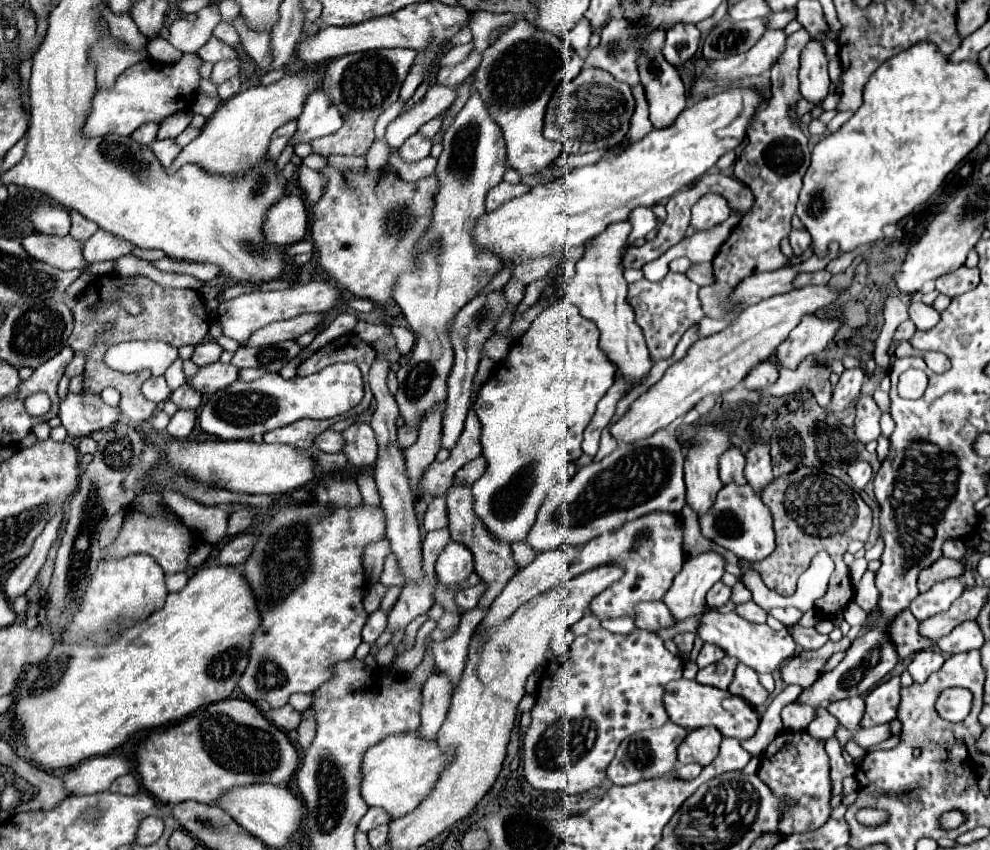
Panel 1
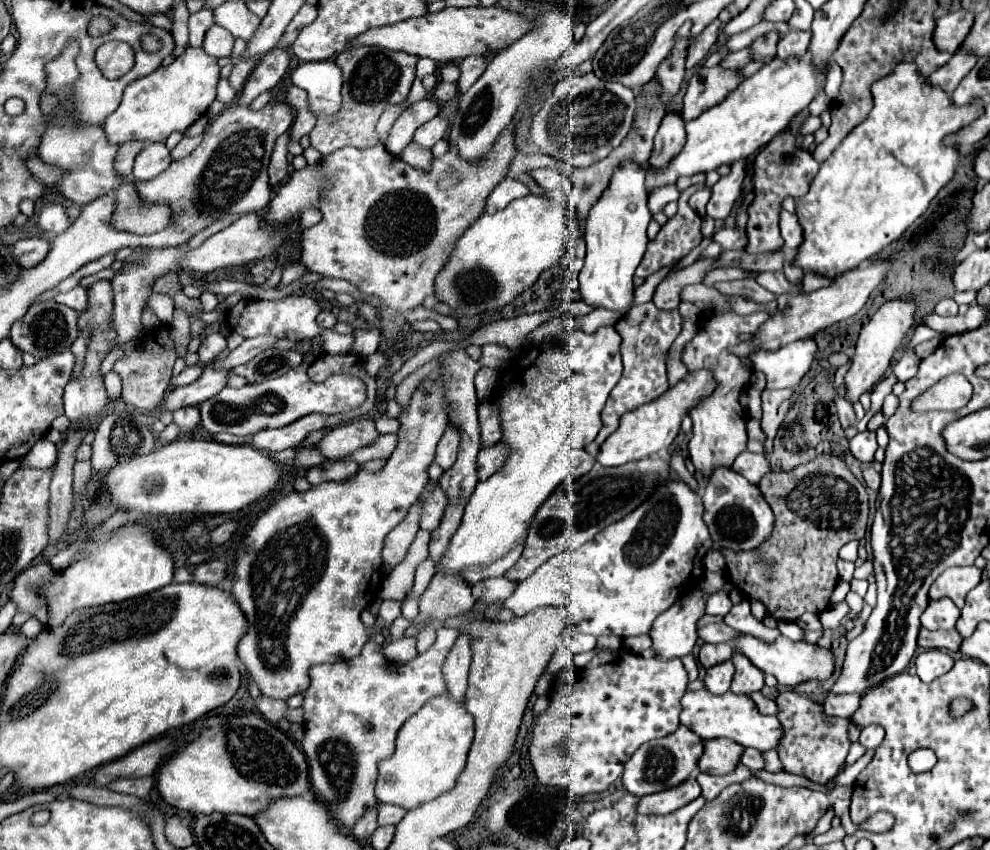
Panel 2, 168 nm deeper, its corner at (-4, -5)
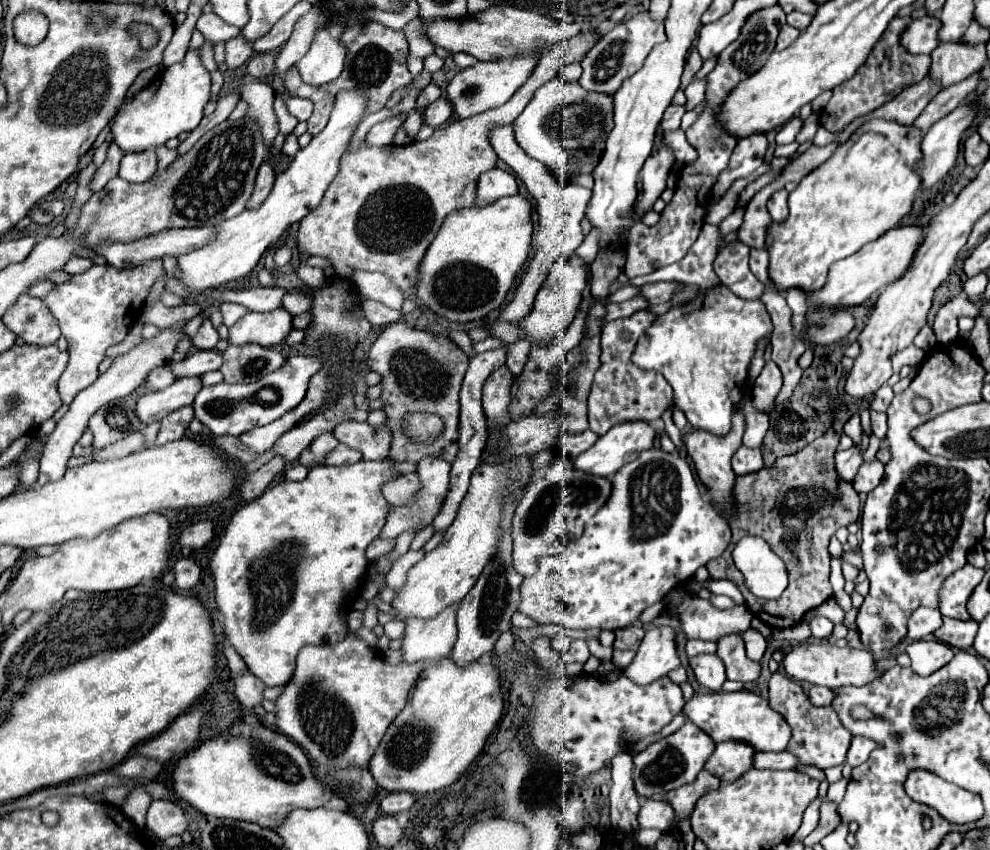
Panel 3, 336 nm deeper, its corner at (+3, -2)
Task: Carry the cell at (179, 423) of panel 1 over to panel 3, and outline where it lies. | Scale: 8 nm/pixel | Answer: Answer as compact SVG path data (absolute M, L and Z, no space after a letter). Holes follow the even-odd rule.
M129 433L129 437L107 445L105 449L93 449L93 461L107 461L107 459L117 459L125 457L133 451L139 451L143 447L143 435L141 433Z

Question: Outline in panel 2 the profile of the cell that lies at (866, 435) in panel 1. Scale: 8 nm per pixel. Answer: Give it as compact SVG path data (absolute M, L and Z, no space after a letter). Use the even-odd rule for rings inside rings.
M866 430L866 432L858 432L852 440L850 440L850 452L860 460L860 462L866 462L870 464L874 460L874 452L878 448L878 442L876 442L876 434L872 430Z

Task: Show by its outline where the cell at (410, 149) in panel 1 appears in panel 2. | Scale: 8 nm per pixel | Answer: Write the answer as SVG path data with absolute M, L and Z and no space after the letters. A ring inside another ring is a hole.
M436 116L436 120L430 120L428 124L420 126L414 134L414 144L418 144L424 150L430 150L438 140L442 140L442 136L446 134L448 122L444 116Z

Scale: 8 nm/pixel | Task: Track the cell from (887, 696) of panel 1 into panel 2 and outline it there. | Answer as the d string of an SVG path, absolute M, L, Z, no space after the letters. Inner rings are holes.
M870 724L870 726L864 726L862 728L862 734L860 734L860 744L864 746L864 748L878 748L880 746L880 742L884 740L884 728L882 726L878 726L878 724Z

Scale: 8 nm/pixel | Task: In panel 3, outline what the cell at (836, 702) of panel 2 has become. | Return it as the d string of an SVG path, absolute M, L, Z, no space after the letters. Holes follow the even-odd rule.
M811 687L809 699L813 705L831 705L833 701L833 691L829 687Z

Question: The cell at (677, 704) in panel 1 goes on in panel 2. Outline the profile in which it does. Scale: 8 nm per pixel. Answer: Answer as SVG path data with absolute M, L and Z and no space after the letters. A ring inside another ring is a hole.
M702 688L702 690L696 690L696 692L686 690L684 696L680 698L680 704L682 704L680 724L690 728L692 732L696 732L704 740L726 736L726 738L732 738L734 742L738 742L744 748L750 746L750 748L756 748L756 750L762 750L762 752L776 748L776 744L780 740L778 718L776 716L762 716L750 696L734 694L734 692L726 692L722 696L716 696L716 694L708 692L706 688Z

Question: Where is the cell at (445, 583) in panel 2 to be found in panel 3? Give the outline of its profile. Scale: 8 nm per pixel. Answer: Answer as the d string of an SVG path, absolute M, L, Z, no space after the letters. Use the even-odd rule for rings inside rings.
M453 605L453 609L445 609L445 613L439 613L431 621L409 621L409 625L405 627L405 637L403 637L403 647L401 647L403 663L419 663L419 661L441 659L449 655L457 637L455 611L457 611L457 605Z

